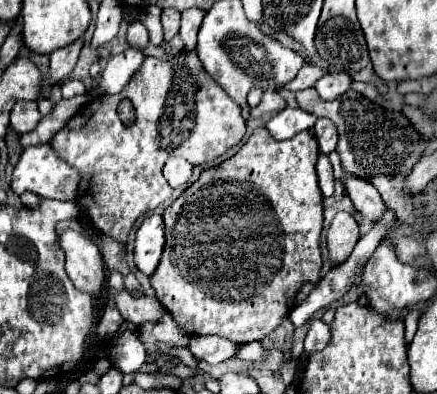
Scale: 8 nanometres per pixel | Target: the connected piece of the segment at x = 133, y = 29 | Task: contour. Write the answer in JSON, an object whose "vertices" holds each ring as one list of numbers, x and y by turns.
{"vertices":[[134,20,128,24,128,32,126,32,126,40,130,46,136,46,140,50,146,48,148,44,148,30,140,20]]}

